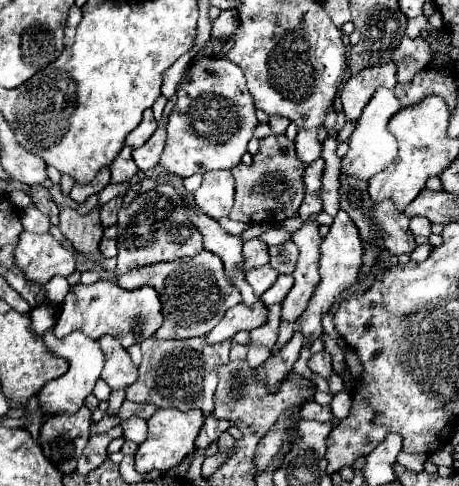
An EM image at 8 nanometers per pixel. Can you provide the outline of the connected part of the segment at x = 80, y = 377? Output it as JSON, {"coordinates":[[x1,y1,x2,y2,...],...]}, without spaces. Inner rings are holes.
{"coordinates":[[48,329,42,339,44,339,44,345,48,347,48,351,50,351,52,355,60,355,60,357,64,357,64,359,70,363,70,369,68,369,62,377,58,377,58,379,46,383,46,385,40,389,40,393,38,393,40,405,42,405,42,409,46,411,46,415,54,415,54,411,74,413,74,411,78,411,78,407,84,405,84,399,92,393,92,389,94,389,94,385,96,385,96,381,98,381,98,377,100,377,100,371,102,371,102,367,104,367,104,353,102,353,102,349,100,349,100,343,98,343,96,339,90,339,90,337,84,335,82,331,74,331,74,333,66,335,66,337,60,341,60,339,54,335,54,329]]}

